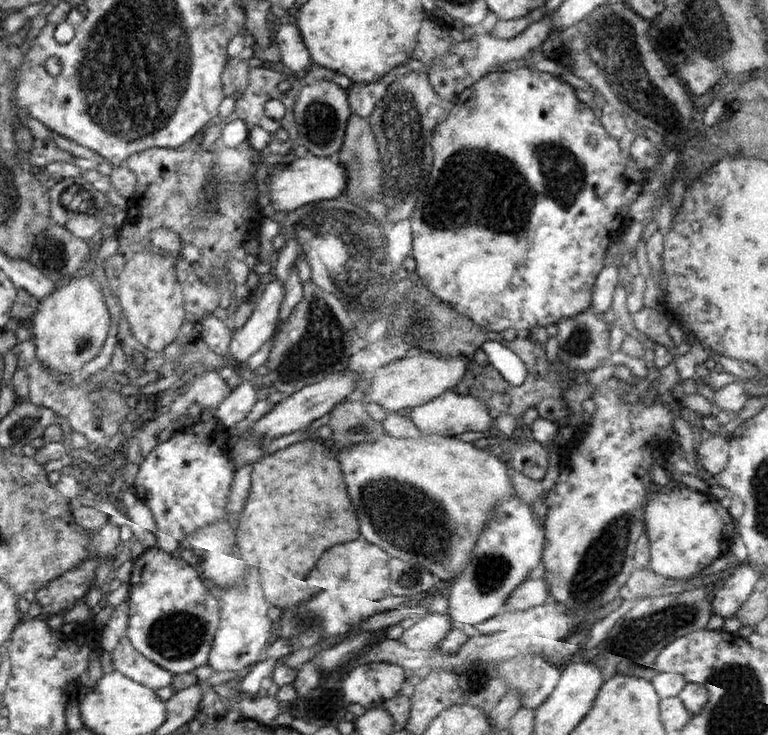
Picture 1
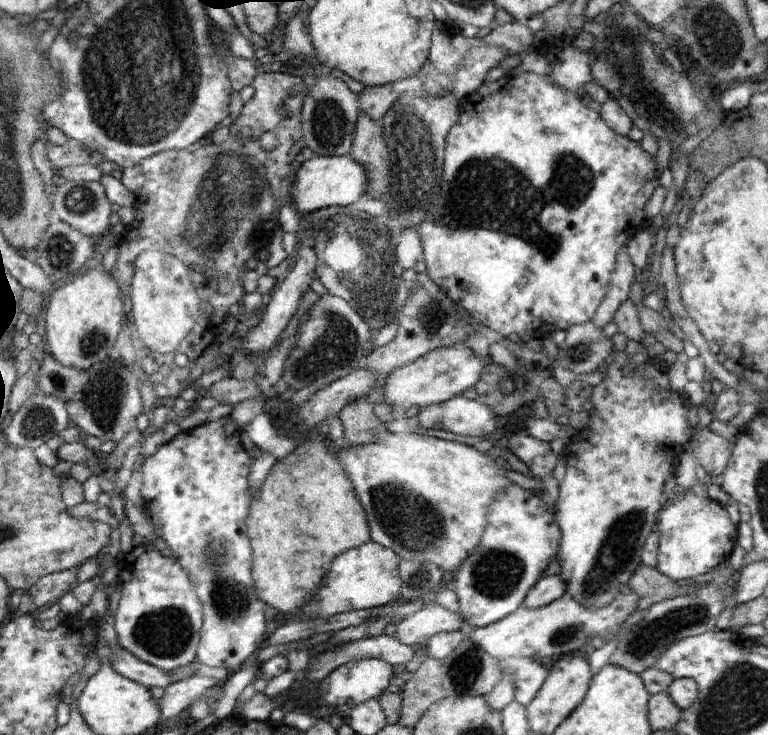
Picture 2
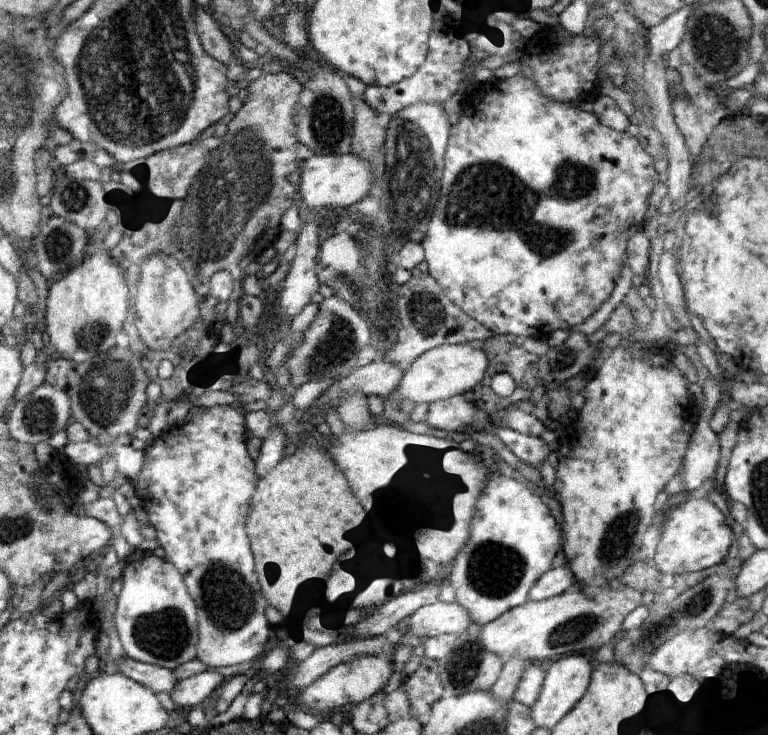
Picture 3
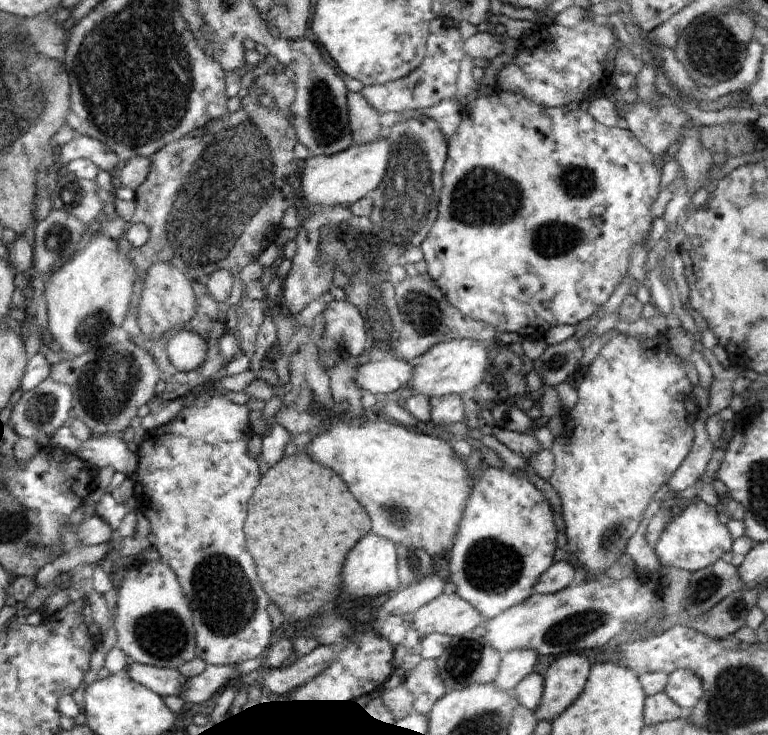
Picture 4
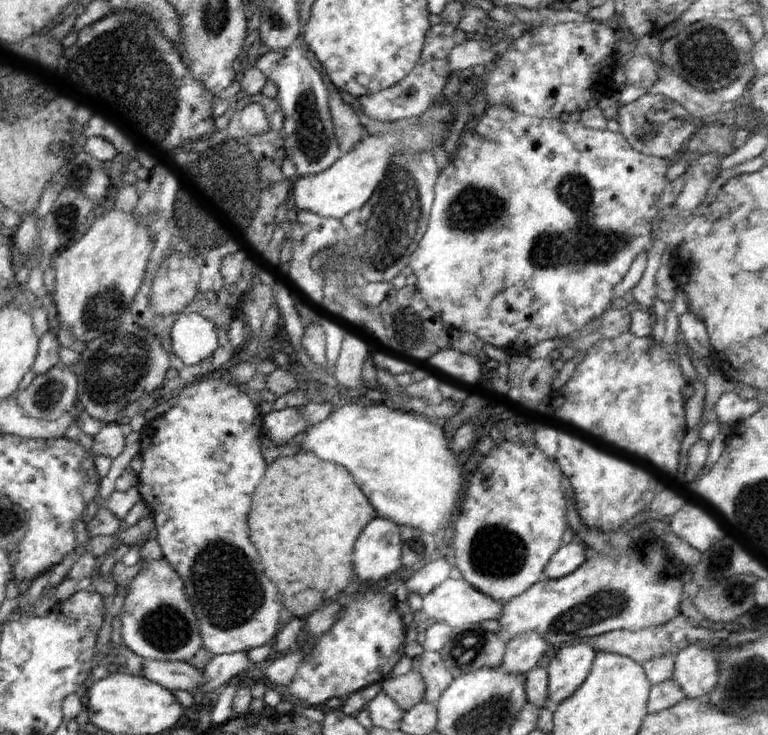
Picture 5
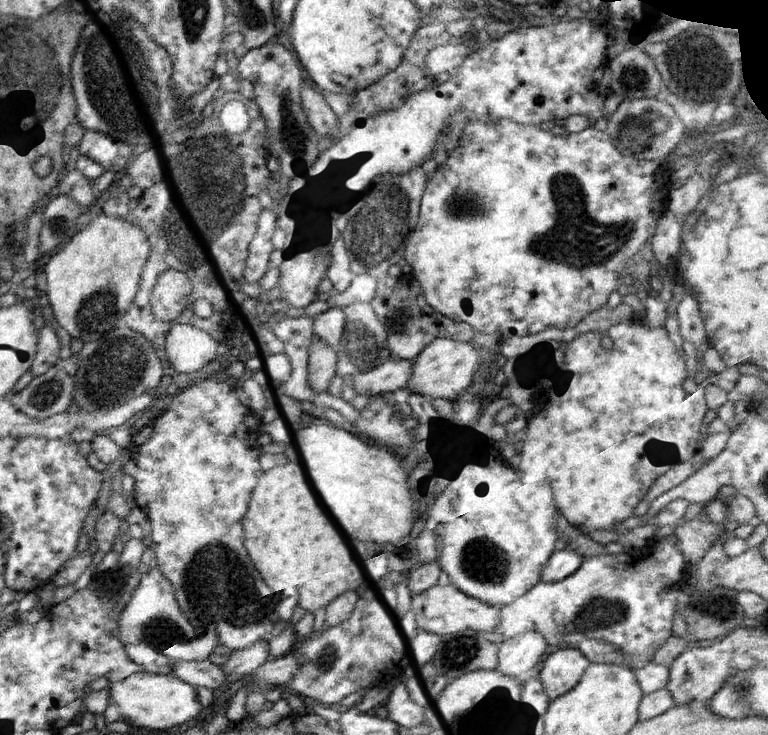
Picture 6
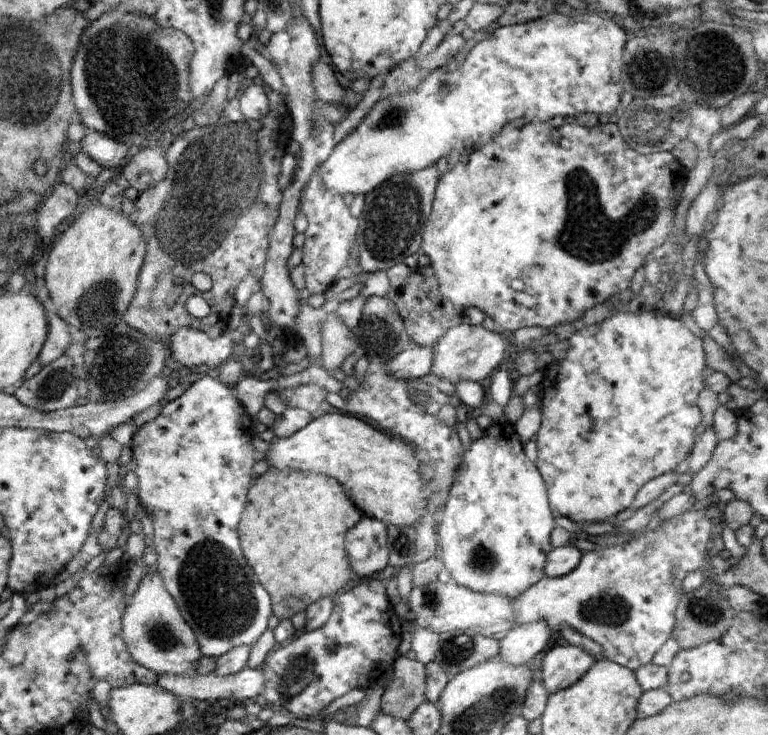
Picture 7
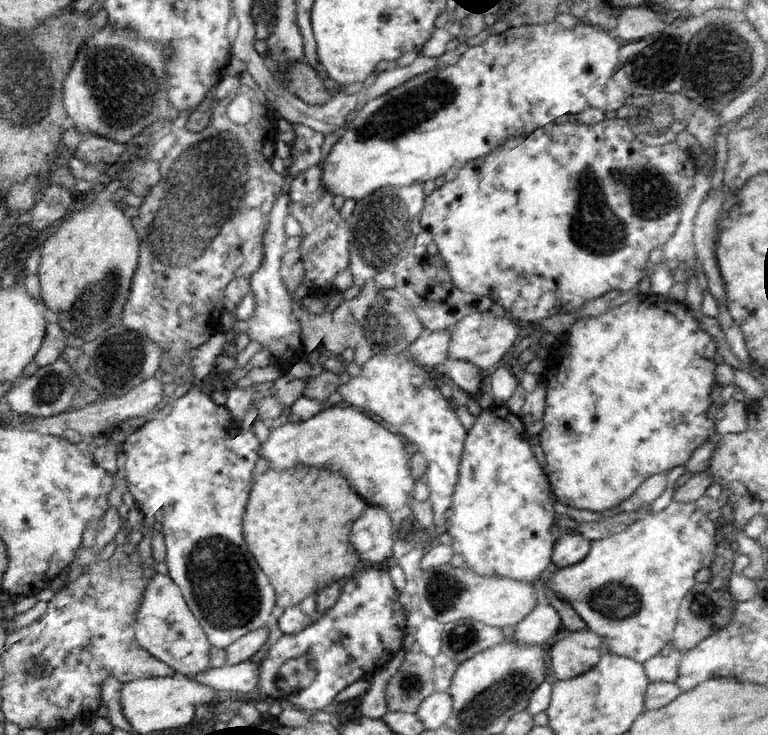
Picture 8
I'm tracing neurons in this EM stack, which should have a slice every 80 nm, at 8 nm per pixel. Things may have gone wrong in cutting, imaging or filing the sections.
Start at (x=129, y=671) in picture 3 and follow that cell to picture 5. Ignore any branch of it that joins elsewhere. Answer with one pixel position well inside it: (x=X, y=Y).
(x=173, y=675)

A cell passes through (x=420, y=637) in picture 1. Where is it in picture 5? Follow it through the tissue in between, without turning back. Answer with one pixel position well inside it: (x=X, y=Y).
(x=454, y=602)

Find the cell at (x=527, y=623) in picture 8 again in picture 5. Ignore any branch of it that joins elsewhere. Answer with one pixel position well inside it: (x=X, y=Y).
(x=523, y=654)

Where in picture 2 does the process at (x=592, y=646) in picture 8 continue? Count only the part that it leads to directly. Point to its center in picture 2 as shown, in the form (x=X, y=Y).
(x=567, y=682)

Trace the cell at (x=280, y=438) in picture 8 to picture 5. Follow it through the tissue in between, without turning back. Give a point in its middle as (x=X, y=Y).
(x=403, y=463)

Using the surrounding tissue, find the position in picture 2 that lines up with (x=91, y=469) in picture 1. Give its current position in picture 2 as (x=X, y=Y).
(x=102, y=472)

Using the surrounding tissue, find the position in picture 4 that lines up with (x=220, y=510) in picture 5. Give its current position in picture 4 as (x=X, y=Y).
(x=215, y=517)

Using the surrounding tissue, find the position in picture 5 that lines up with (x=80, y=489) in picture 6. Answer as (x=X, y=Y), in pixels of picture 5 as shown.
(x=86, y=482)

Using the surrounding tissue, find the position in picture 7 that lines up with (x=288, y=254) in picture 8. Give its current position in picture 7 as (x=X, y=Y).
(x=296, y=247)

